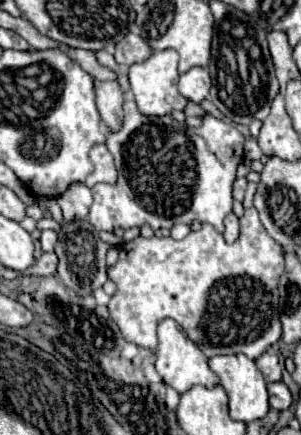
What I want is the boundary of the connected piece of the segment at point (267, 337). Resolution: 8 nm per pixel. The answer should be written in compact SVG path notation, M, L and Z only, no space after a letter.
M254 206L246 208L240 218L240 238L234 244L226 244L222 234L218 234L210 224L202 224L198 232L190 232L184 240L138 236L122 244L118 252L120 256L116 266L108 268L108 278L116 284L108 310L124 340L156 353L157 328L164 318L176 320L208 358L240 352L256 360L262 352L266 352L266 348L280 340L282 324L278 314L278 278L284 272L284 256L282 246L262 228Z

